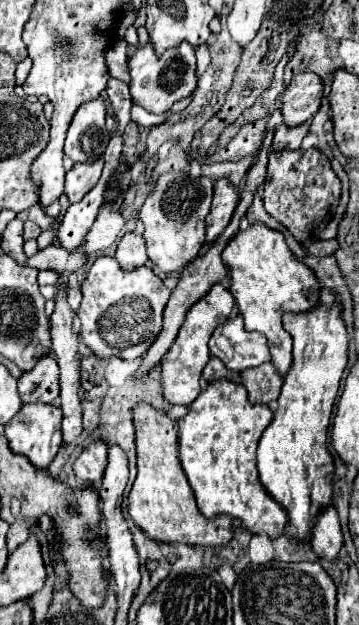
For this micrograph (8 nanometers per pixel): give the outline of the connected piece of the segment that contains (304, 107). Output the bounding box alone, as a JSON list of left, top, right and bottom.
[282,72,322,126]

